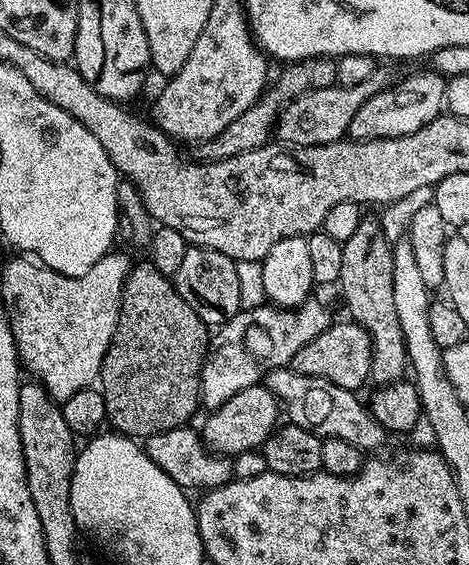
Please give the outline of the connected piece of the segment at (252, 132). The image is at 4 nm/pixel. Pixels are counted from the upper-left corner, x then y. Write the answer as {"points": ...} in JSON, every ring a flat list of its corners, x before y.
{"points":[[309,58,307,61,289,63,282,70,278,78,275,81,273,79,261,97,250,106,248,112,242,112,216,137,193,147,193,157,197,161,218,162,267,145,273,135,277,117,287,104,310,90,333,86,336,82,336,67,331,59]]}

